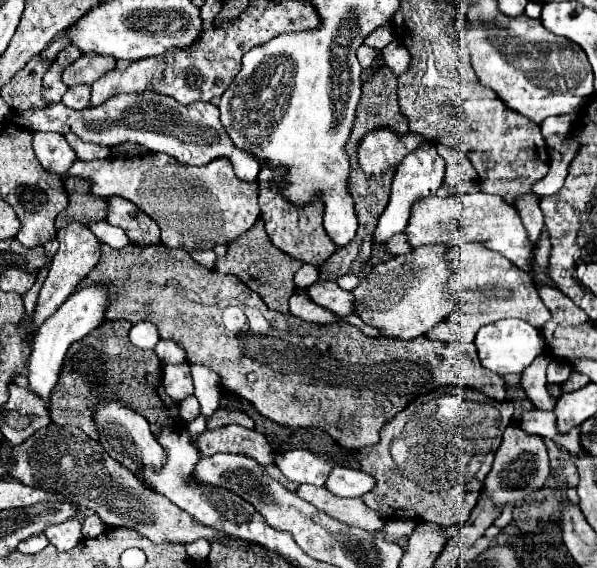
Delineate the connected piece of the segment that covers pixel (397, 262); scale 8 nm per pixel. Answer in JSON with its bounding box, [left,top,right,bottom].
[353,244,457,340]

